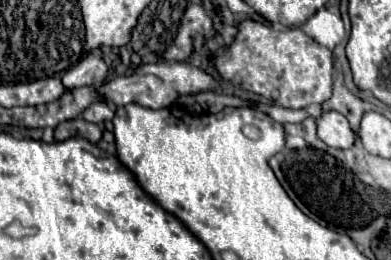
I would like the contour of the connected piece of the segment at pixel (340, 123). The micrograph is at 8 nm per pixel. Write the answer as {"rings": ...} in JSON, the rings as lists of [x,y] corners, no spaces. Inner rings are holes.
{"rings":[[[321,110],[315,118],[317,136],[333,148],[351,148],[355,134],[347,124],[347,118],[335,110]]]}

